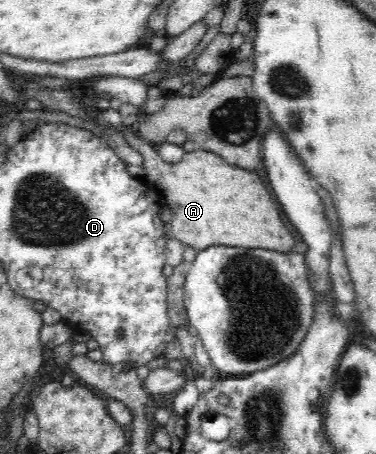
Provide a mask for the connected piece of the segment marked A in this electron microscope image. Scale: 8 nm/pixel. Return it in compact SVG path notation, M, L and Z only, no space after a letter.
M124 133L124 138L144 157L145 181L152 183L163 204L171 210L171 235L185 247L192 247L195 252L209 246L233 246L287 254L295 245L257 173L232 166L216 153L199 147L184 152L177 163L167 163L156 147L143 138L131 133Z

